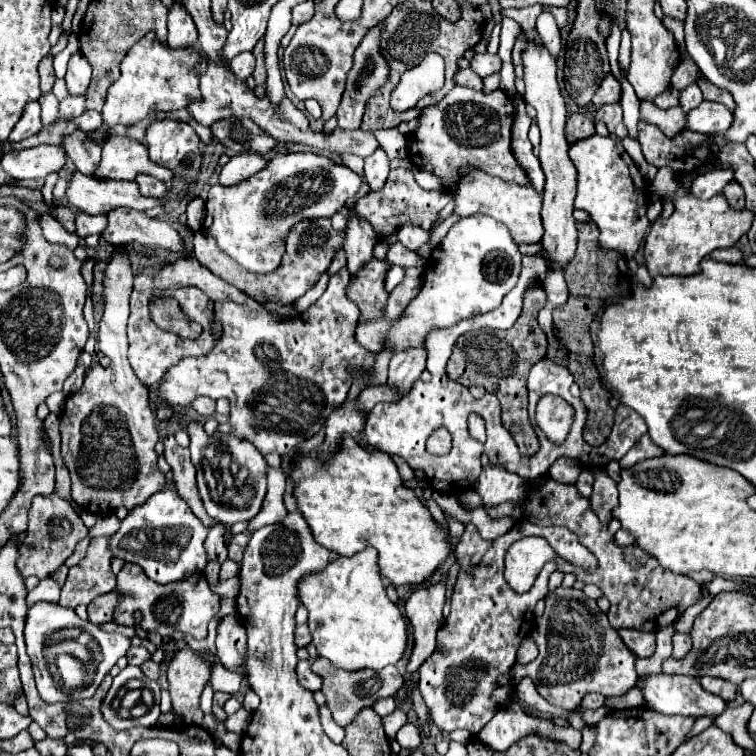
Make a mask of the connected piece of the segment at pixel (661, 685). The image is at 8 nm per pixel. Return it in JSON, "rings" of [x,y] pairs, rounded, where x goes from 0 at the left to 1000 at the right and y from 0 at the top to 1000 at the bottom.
{"rings":[[[856,892],[843,899],[851,915],[853,931],[874,944],[903,944],[903,947],[951,947],[959,939],[959,926],[933,915],[922,897],[917,894],[885,894],[885,892]]]}

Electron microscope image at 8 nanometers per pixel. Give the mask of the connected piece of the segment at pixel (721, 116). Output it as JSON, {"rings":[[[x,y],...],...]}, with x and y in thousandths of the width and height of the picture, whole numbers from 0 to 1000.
{"rings":[[[930,132],[917,148],[906,151],[909,156],[909,169],[917,175],[962,175],[970,164],[970,151],[951,135],[938,135]]]}

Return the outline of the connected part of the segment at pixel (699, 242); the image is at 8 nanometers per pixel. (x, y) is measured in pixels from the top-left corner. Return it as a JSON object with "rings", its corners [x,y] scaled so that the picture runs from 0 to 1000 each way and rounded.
{"rings":[[[901,259],[901,262],[893,262],[893,280],[882,288],[882,291],[874,291],[869,288],[861,299],[861,307],[856,310],[853,315],[853,349],[858,354],[858,362],[861,368],[877,362],[877,365],[888,365],[888,362],[896,362],[896,365],[911,365],[911,362],[922,362],[925,360],[925,347],[938,339],[946,328],[964,328],[970,325],[988,304],[991,304],[991,296],[996,294],[996,280],[991,280],[988,275],[983,278],[972,278],[972,275],[964,275],[964,267],[959,265],[959,259],[943,259],[938,265],[922,265],[917,259]]]}

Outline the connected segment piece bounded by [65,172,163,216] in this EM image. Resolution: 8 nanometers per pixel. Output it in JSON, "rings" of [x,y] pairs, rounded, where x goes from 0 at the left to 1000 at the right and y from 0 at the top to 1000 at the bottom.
{"rings":[[[97,228],[91,233],[86,259],[97,275],[118,286],[142,283],[155,272],[192,278],[216,267],[187,259],[179,238],[128,238],[123,233],[107,233],[107,228]]]}

